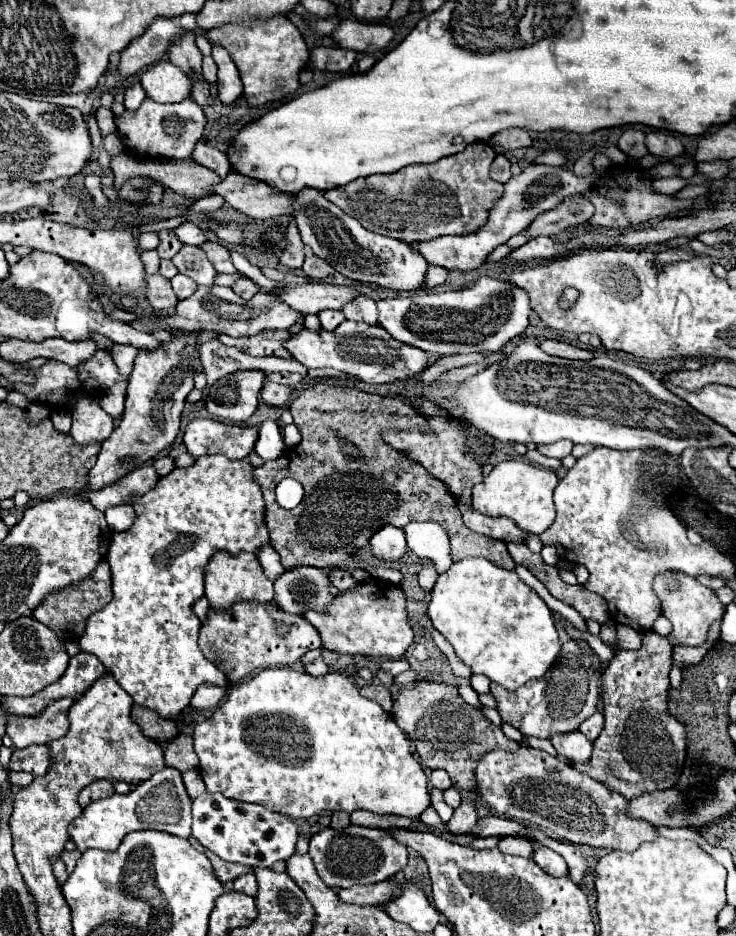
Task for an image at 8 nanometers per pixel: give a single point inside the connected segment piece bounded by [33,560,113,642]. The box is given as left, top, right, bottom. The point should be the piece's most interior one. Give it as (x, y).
(65, 612)

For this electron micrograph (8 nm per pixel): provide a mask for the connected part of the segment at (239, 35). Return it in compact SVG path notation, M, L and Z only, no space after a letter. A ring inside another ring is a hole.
M273 16L267 22L255 22L253 28L241 24L223 24L207 32L209 42L221 44L239 68L243 96L249 106L277 102L299 88L299 72L309 62L309 50L303 36L285 16Z

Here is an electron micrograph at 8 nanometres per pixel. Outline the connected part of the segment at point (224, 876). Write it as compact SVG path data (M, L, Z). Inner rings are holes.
M203 850L203 854L207 854L207 856L209 856L209 860L211 860L211 864L213 864L213 870L215 870L215 874L217 874L217 878L221 880L221 884L233 882L237 876L251 872L251 868L249 868L249 866L245 866L245 864L223 862L219 856L215 856L213 852L205 852L205 850Z

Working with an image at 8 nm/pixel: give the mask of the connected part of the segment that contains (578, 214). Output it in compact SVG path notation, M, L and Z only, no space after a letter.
M569 196L565 198L555 210L545 212L543 216L539 216L537 220L533 220L533 224L527 228L531 238L537 236L553 236L559 234L571 226L579 226L585 224L593 214L593 204L589 200L585 200L583 196Z

